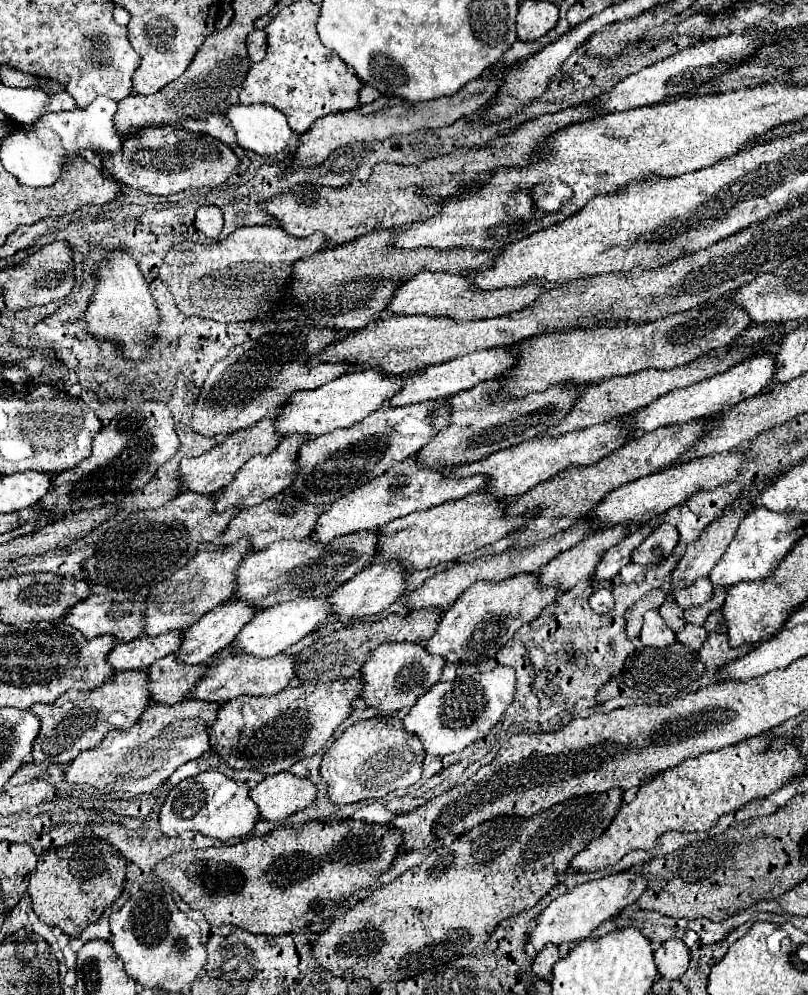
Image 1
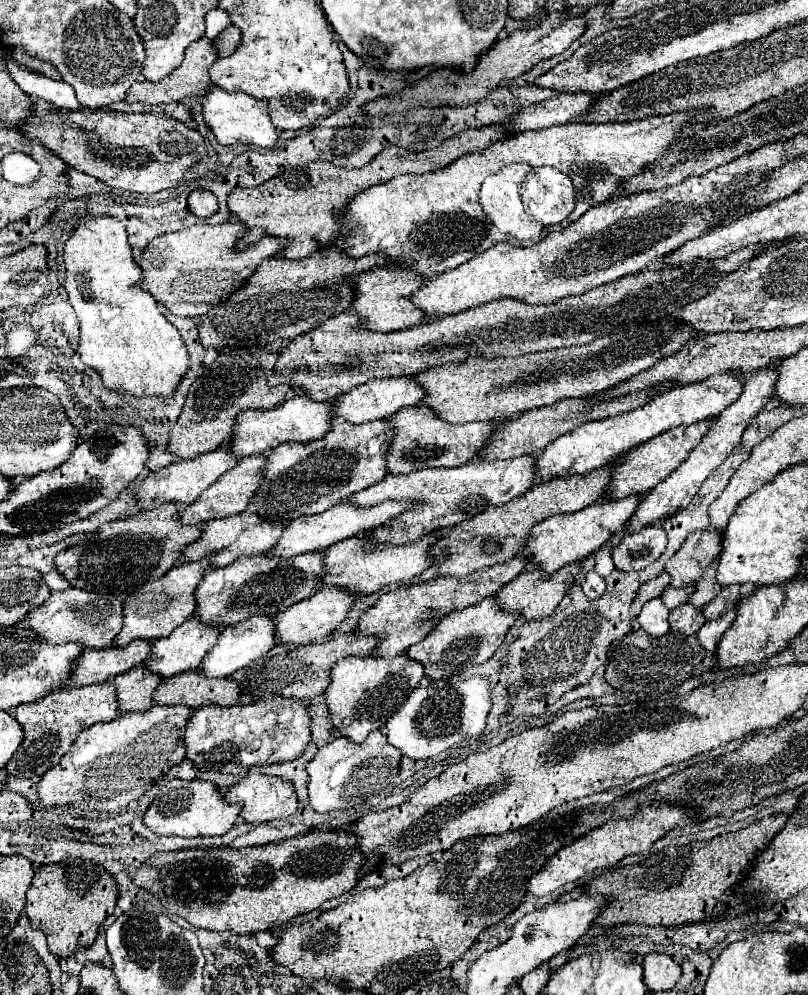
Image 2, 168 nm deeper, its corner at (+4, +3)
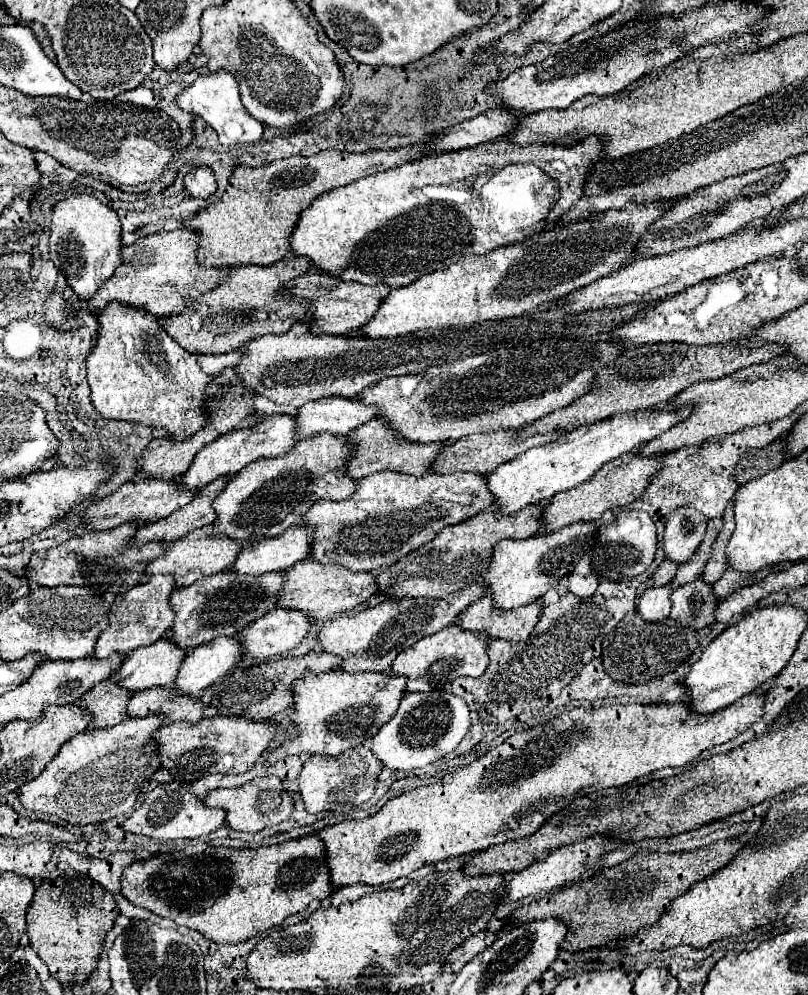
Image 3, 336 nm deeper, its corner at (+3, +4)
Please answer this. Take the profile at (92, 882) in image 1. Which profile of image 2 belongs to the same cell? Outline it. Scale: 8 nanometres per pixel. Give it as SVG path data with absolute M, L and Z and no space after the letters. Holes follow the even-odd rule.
M80 858L62 860L60 864L64 870L60 876L60 882L38 882L38 888L48 888L44 892L56 894L54 898L60 904L58 910L56 912L28 912L28 894L26 894L26 916L30 918L32 926L40 928L46 934L50 952L56 954L58 958L68 958L76 952L78 946L90 946L94 942L100 924L104 922L106 916L114 912L118 890L110 890L114 888L116 882L98 864L88 864L86 860L80 860Z

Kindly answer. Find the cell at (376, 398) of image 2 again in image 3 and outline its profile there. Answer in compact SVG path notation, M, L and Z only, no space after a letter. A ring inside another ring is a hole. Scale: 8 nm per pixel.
M325 397L319 401L309 401L297 409L297 435L299 439L305 439L327 431L337 437L347 437L375 415L377 407L363 405L357 399Z

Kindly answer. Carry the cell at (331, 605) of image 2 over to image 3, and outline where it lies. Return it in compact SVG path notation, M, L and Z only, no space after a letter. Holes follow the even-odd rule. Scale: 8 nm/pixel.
M273 609L237 633L241 655L251 659L271 659L295 649L307 635L311 623L301 611Z

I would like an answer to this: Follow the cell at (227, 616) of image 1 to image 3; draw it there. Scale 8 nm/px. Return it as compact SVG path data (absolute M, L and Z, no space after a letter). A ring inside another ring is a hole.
M163 637L153 645L129 653L109 679L131 693L151 687L171 687L185 653L185 649L173 647L173 643Z

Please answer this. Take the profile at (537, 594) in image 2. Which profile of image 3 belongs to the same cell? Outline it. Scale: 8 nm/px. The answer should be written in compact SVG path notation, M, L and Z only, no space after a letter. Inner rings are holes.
M481 597L479 601L471 603L465 611L461 611L457 625L463 631L485 633L489 639L503 639L513 643L525 641L537 625L541 605L535 601L519 609L497 611L489 601L491 597Z

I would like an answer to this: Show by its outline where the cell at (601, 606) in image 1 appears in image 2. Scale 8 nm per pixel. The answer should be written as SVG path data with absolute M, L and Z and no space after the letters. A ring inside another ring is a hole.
M588 572L586 580L582 584L582 592L586 594L586 598L598 600L598 596L604 594L604 578L598 576L596 572Z

